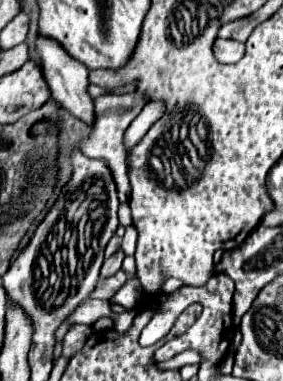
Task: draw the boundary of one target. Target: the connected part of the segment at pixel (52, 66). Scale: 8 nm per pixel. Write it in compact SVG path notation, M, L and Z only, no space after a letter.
M37 36L35 40L35 48L41 60L41 68L43 68L43 76L47 86L51 88L51 94L55 96L55 100L59 100L73 116L81 118L85 124L89 124L89 118L93 118L93 98L87 94L87 66L77 62L75 58L71 58L65 48L61 48L61 44L53 38L45 38L45 36Z

